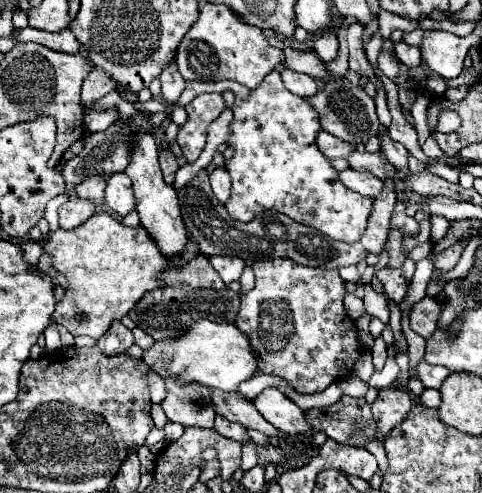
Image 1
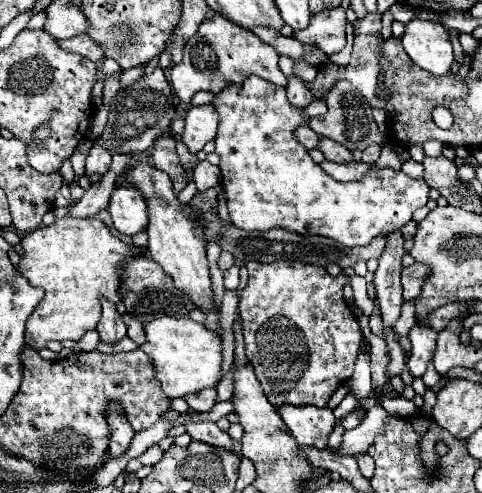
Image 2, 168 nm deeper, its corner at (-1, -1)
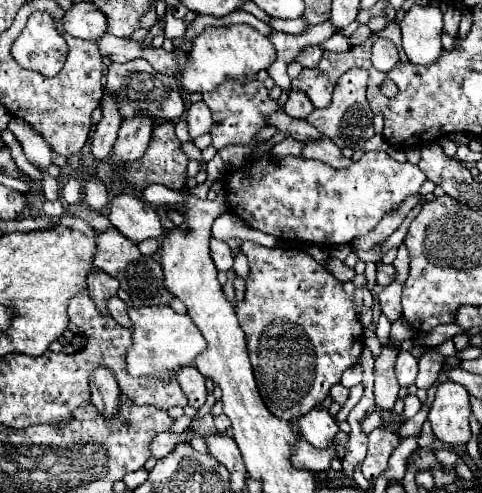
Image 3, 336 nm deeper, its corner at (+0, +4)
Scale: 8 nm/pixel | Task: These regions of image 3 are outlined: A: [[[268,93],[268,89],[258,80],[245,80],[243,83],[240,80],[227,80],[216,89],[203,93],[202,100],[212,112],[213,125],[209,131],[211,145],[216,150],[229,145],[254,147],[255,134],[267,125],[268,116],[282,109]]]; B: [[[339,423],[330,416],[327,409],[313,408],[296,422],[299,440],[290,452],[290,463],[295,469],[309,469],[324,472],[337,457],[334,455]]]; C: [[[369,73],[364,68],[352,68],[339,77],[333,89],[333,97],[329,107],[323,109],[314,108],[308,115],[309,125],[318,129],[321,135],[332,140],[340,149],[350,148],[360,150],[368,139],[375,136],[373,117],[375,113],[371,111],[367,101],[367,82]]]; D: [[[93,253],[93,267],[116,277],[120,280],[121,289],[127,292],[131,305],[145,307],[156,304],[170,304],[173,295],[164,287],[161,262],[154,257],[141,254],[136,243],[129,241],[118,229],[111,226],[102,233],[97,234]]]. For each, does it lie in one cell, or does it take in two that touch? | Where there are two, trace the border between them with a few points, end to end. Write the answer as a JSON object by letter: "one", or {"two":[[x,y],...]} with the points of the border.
{"A":"one","B":{"two":[[299,438],[304,438],[318,448],[333,447]]},"C":"one","D":"one"}

